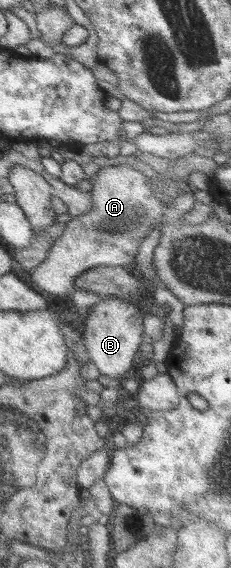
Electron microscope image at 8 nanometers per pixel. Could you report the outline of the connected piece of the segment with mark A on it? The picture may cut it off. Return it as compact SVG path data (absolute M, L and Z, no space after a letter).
M129 165L101 167L101 169L99 169L99 171L93 175L91 186L91 190L89 190L91 195L91 208L85 214L73 216L73 219L65 223L65 229L63 229L61 234L58 234L56 239L52 240L51 246L49 247L45 258L32 271L29 272L29 280L31 280L31 284L33 284L33 286L37 286L41 292L47 292L47 294L53 294L53 296L67 295L73 291L75 279L83 272L93 268L94 266L120 266L125 267L126 269L131 268L133 266L134 256L140 241L149 232L151 232L151 228L154 224L160 224L157 223L157 221L160 220L161 216L163 216L165 213L163 204L161 204L151 192L151 189L147 183L147 178L138 172L137 169L132 169Z

